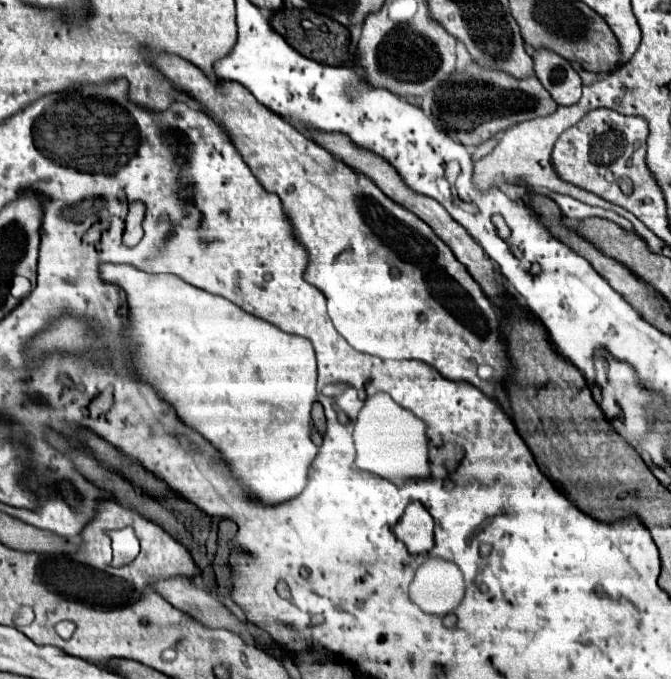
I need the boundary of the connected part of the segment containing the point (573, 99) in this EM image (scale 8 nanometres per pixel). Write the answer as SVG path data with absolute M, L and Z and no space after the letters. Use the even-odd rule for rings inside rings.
M539 49L533 53L535 75L551 93L557 105L575 105L581 97L581 77L563 57Z

